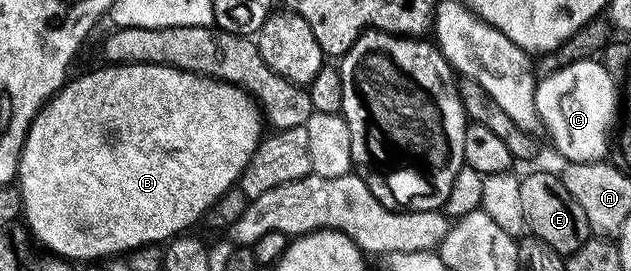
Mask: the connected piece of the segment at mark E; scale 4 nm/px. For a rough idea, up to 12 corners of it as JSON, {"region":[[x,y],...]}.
{"region":[[557,172],[519,187],[525,228],[569,255],[592,237]]}

